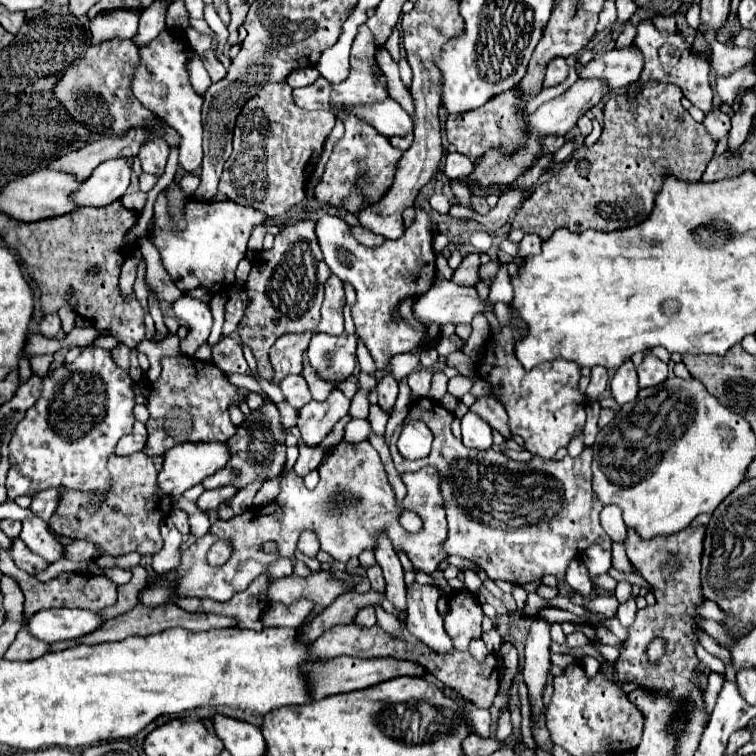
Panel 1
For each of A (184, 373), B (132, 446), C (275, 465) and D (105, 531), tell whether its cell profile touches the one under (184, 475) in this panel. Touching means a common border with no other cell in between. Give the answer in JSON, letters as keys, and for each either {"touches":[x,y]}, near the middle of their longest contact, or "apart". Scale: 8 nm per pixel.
{"A":{"touches":[195,442]},"B":"apart","C":{"touches":[224,465]},"D":{"touches":[158,483]}}

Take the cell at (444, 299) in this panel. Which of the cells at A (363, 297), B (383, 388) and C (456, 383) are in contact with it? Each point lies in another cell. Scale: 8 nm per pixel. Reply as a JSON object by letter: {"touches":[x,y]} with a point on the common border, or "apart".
{"A":{"touches":[429,321]},"B":"apart","C":"apart"}

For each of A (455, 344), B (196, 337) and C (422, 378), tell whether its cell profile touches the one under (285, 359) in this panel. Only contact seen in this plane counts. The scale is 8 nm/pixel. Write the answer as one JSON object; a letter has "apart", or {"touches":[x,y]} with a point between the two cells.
{"A":"apart","B":"apart","C":"apart"}

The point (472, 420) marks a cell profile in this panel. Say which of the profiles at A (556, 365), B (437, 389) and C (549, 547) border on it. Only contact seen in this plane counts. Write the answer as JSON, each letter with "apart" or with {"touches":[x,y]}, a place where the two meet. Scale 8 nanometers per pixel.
{"A":"apart","B":"apart","C":{"touches":[474,447]}}

